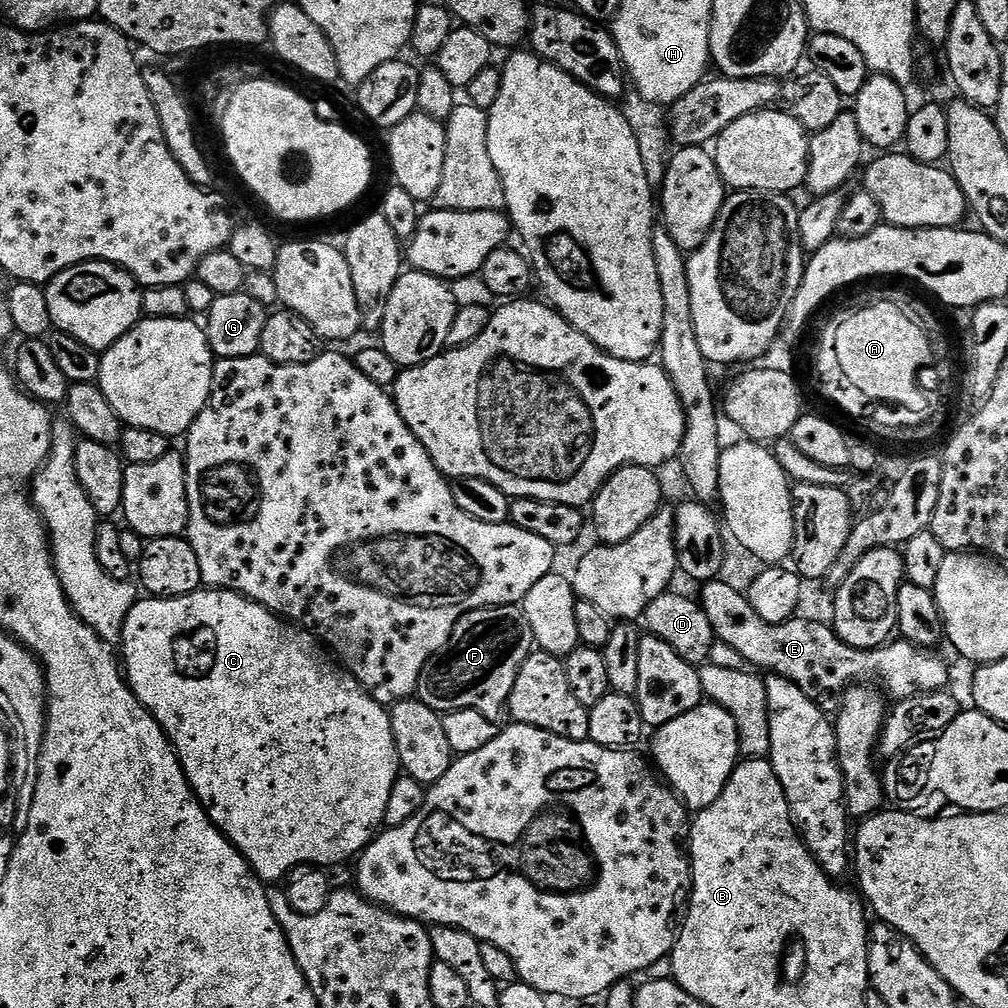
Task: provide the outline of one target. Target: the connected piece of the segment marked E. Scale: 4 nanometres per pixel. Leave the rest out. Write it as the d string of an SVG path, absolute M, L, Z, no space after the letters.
M724 578L709 580L701 588L704 589L698 593L698 599L706 610L706 618L710 618L710 626L719 643L734 646L734 650L742 654L745 665L753 669L765 668L765 673L790 678L790 682L800 687L802 694L821 706L827 705L827 700L835 701L857 682L875 682L889 697L892 695L893 701L949 687L948 668L942 657L935 656L937 653L933 649L920 648L903 638L893 639L879 648L851 648L841 642L827 623L793 618L781 624L771 624L758 618L747 595L727 584Z

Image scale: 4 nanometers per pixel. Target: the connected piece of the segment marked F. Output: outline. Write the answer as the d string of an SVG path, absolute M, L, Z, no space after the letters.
M503 604L464 613L454 626L448 645L429 658L420 672L415 695L438 713L478 710L493 718L507 705L514 678L534 650L530 622L523 607Z

